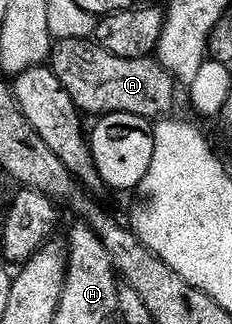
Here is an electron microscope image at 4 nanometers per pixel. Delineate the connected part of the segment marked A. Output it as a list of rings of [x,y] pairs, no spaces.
[[[60,39],[51,48],[49,66],[84,116],[129,113],[148,121],[158,121],[174,112],[171,110],[175,107],[177,84],[158,58],[113,57],[113,53],[101,49],[94,41]]]

